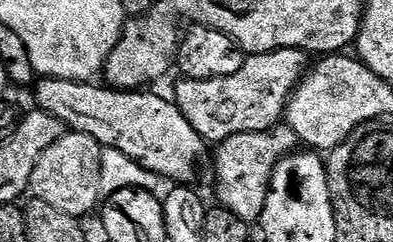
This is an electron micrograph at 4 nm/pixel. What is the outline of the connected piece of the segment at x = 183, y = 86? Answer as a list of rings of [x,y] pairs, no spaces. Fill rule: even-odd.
[[[279,47],[269,53],[247,55],[241,69],[230,77],[205,81],[180,78],[173,101],[185,121],[189,121],[208,144],[221,144],[237,133],[267,131],[284,122],[287,104],[309,70],[307,59],[308,52],[296,47]]]

